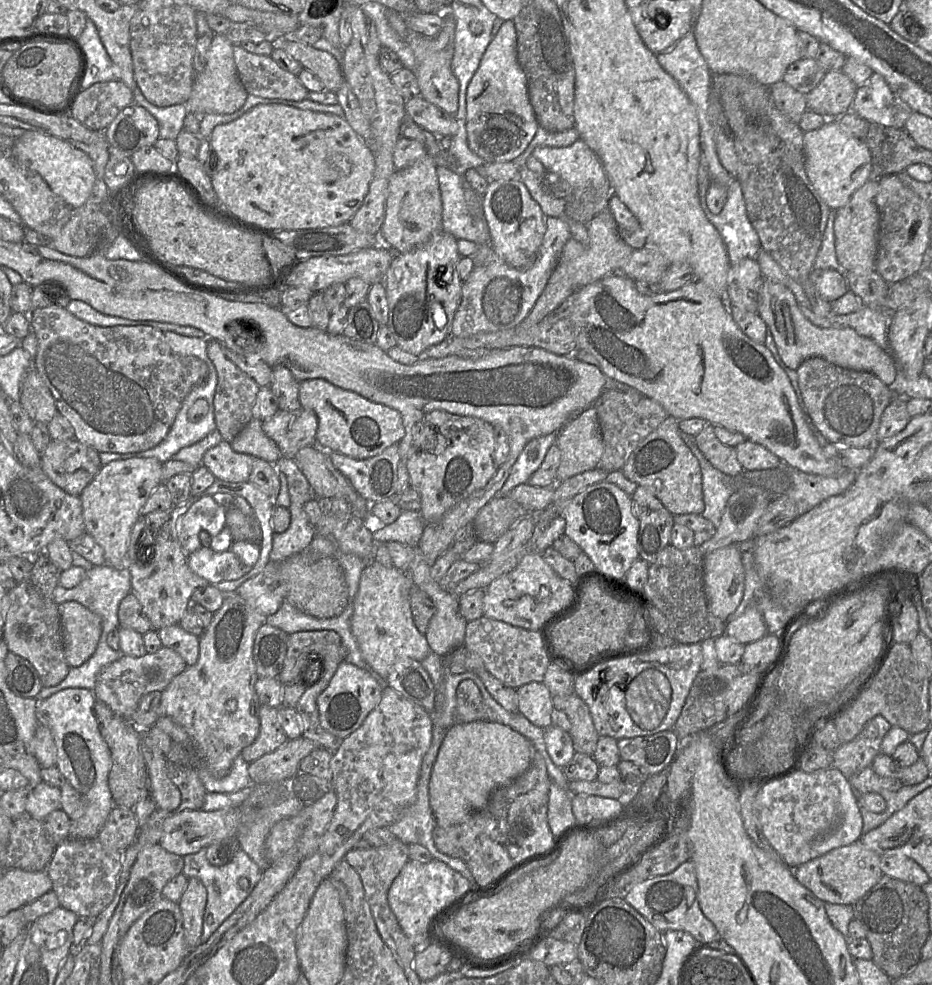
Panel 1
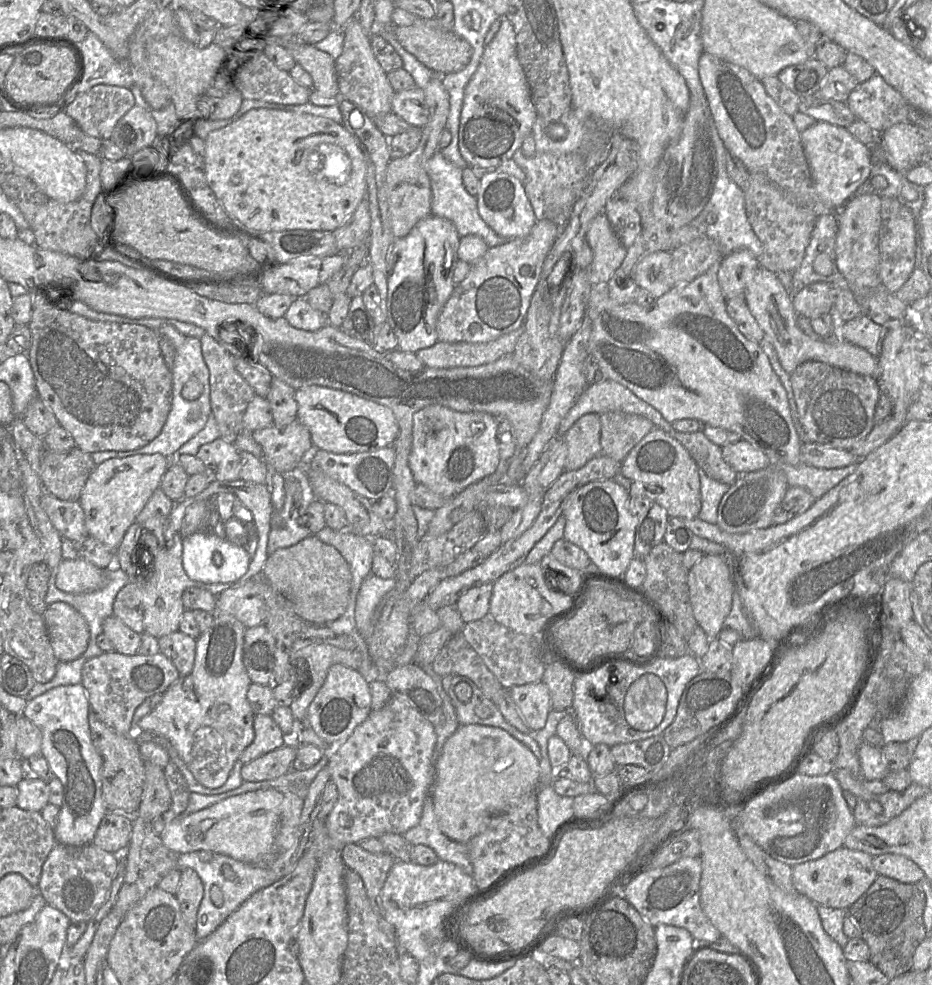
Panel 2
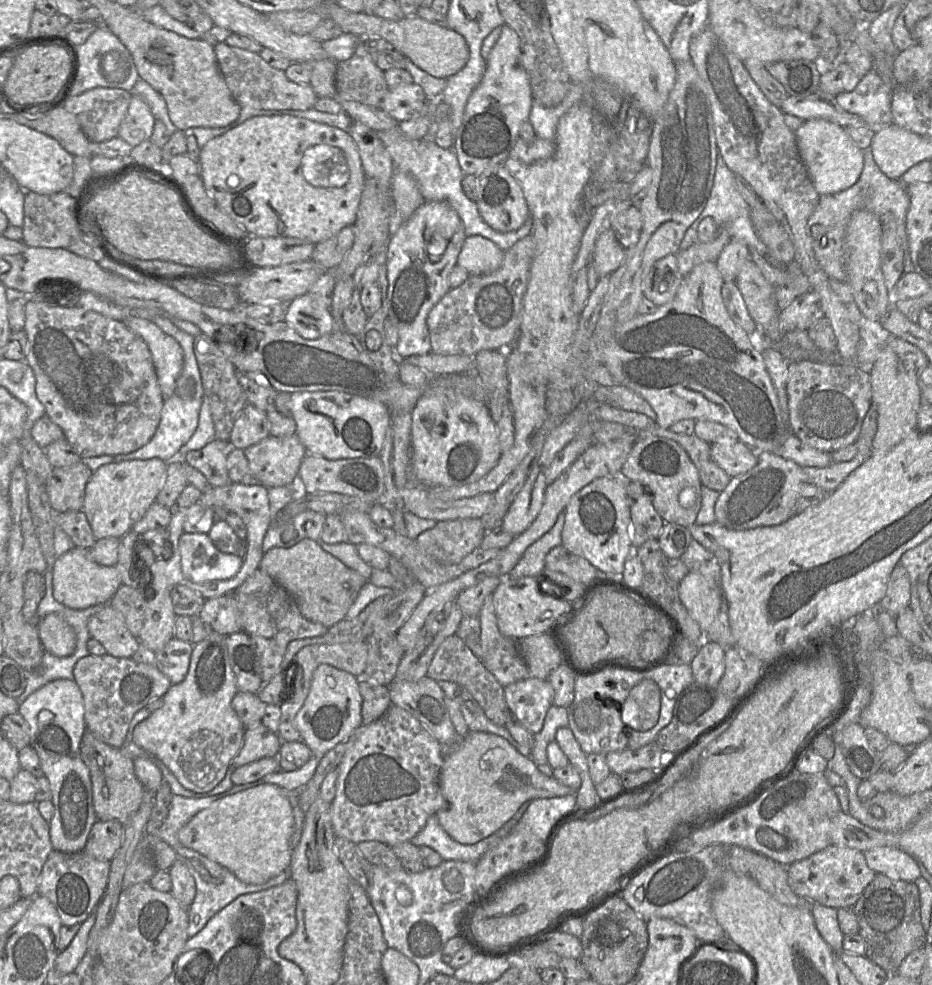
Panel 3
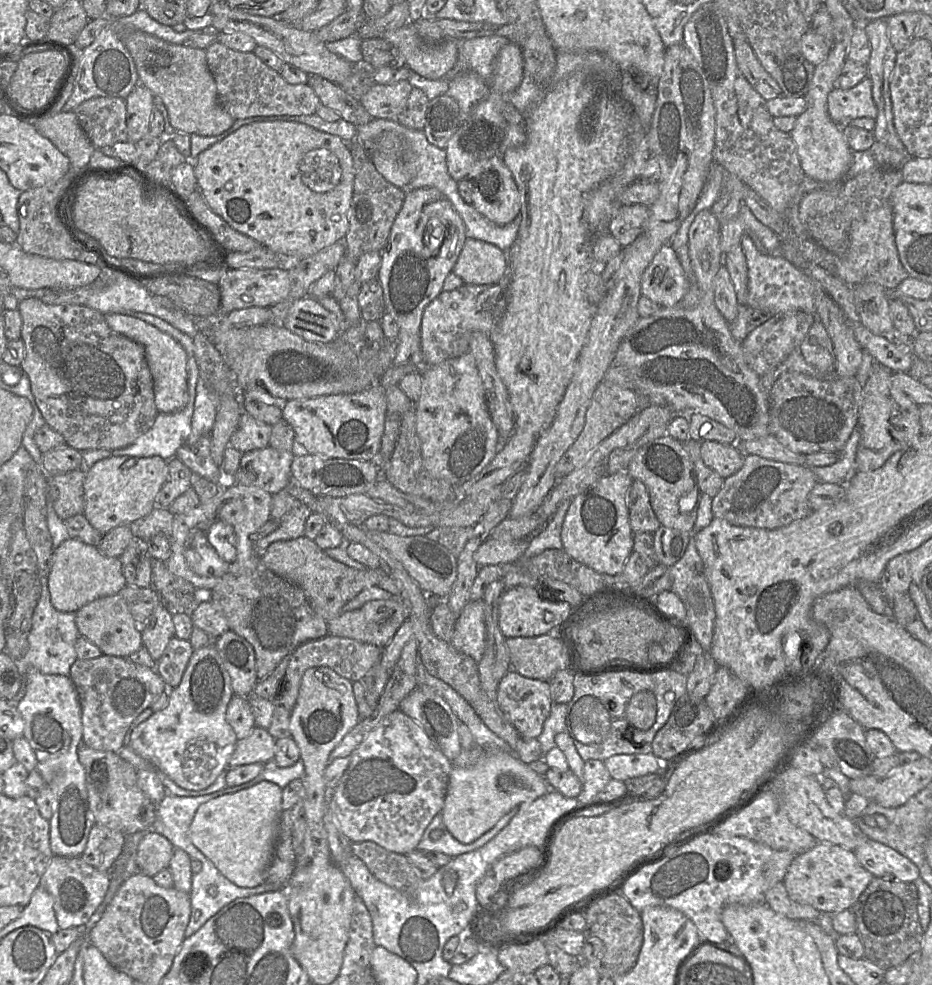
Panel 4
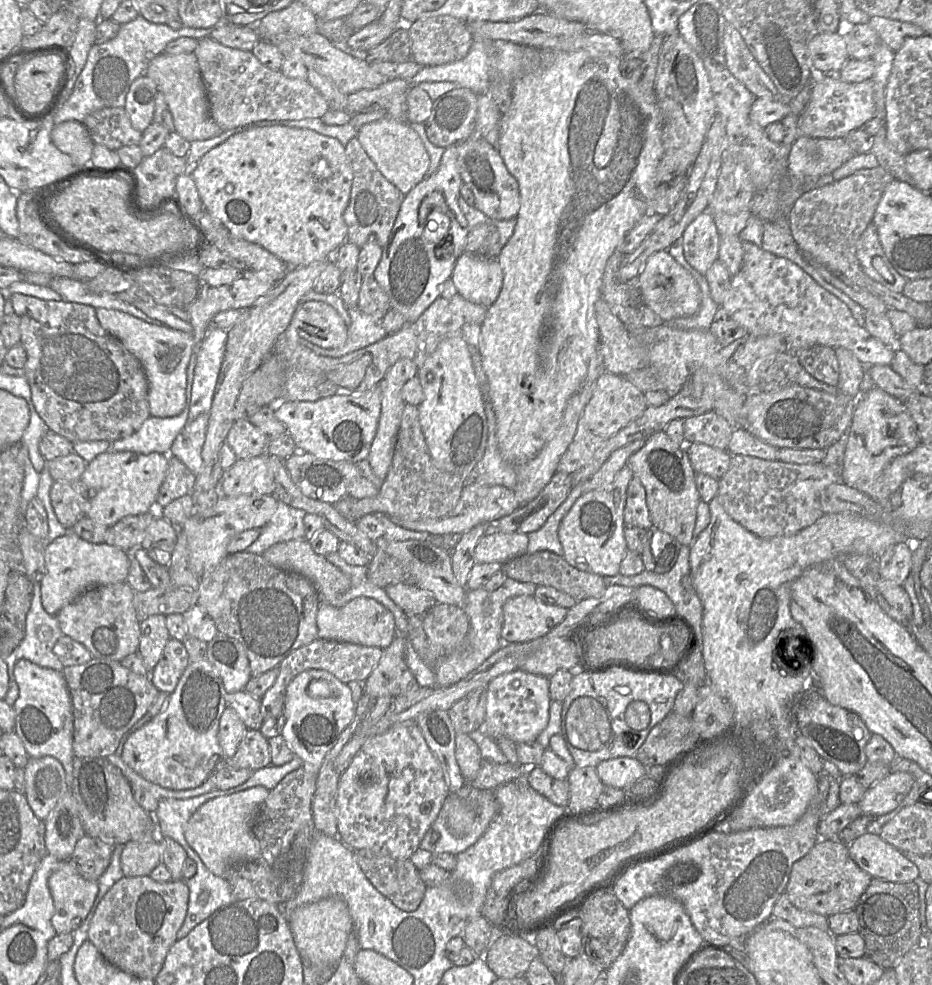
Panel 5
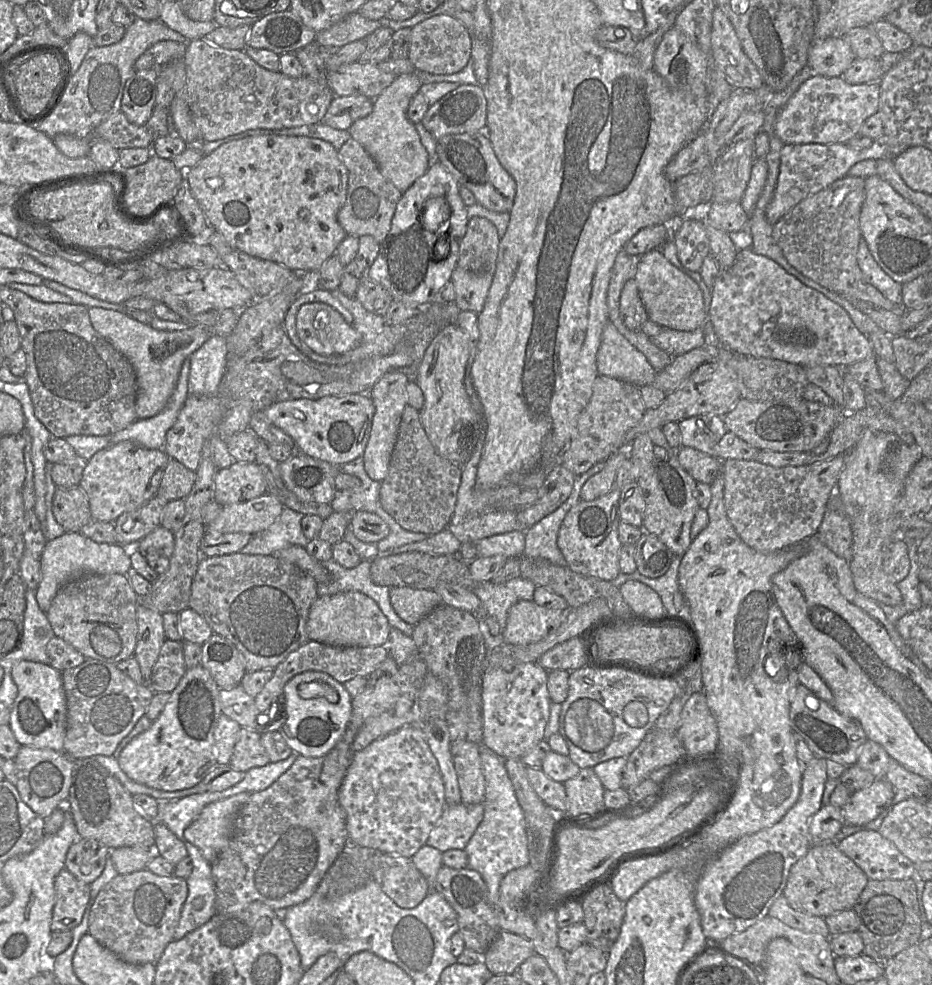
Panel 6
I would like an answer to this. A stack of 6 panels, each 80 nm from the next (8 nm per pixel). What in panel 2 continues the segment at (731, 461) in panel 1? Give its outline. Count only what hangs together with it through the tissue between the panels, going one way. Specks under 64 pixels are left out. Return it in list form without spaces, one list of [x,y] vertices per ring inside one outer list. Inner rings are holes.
[[[661,426],[655,428],[664,430],[678,440],[688,450],[698,467],[710,478],[728,485],[732,485],[738,479],[738,473],[723,459],[722,447],[710,441],[701,429],[685,433],[674,428],[673,431]]]

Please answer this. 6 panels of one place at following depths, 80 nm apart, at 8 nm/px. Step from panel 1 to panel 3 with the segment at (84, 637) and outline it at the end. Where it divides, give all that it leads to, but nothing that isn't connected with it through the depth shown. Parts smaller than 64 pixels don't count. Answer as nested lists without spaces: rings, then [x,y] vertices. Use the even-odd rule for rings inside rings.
[[[58,613],[45,616],[38,624],[38,631],[45,651],[52,655],[68,657],[75,652],[75,631]]]

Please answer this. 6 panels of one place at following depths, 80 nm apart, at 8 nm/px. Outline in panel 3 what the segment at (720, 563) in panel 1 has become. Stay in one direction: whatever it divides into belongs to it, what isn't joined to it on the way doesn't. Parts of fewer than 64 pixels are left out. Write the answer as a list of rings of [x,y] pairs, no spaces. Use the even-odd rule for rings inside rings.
[[[688,572],[679,582],[679,599],[701,630],[706,632],[719,612],[723,595],[713,577]]]

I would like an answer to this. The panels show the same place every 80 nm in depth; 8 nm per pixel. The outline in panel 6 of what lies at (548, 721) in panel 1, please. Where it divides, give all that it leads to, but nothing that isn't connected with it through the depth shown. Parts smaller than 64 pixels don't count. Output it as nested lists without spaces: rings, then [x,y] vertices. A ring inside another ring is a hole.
[[[486,650],[486,668],[482,674],[482,679],[481,679],[481,698],[482,698],[482,715],[483,715],[482,743],[484,746],[486,746],[491,751],[493,751],[498,756],[504,759],[522,758],[522,756],[526,753],[526,751],[528,751],[532,746],[543,740],[544,730],[549,720],[550,704],[551,704],[547,688],[547,676],[548,676],[548,671],[542,668],[537,662],[518,664],[511,671],[506,671],[502,668],[497,668],[497,667],[487,667],[487,650]]]

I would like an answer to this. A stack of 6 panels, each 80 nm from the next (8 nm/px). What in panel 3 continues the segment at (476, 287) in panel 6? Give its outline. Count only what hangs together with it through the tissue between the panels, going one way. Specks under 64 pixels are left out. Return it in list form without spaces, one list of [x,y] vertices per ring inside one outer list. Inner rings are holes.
[[[474,235],[466,237],[457,265],[469,275],[488,275],[500,268],[504,252],[491,240]]]

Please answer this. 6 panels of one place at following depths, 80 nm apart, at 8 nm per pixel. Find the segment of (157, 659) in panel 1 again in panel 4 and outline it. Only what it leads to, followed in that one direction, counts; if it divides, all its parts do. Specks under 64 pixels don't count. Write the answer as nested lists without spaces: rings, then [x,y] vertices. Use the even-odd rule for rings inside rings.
[[[109,655],[77,659],[70,668],[69,677],[76,687],[81,705],[82,743],[99,751],[116,753],[121,749],[132,722],[164,691],[168,691],[165,681],[155,669]]]

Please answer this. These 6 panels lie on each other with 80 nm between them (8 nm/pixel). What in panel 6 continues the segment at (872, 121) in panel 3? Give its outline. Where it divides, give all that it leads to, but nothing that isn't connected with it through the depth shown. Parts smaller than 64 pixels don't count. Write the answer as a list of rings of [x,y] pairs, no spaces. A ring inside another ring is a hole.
[[[813,75],[804,81],[780,109],[774,135],[784,144],[847,143],[863,122],[879,110],[880,81],[853,84],[842,76]]]

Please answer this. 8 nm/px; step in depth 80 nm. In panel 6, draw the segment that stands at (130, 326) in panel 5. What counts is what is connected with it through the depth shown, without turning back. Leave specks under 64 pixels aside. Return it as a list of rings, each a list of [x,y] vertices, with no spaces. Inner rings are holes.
[[[92,307],[88,313],[94,329],[124,355],[135,370],[135,411],[138,419],[153,417],[166,407],[185,359],[211,336],[212,327],[205,325],[196,325],[185,330],[161,331],[115,310]]]

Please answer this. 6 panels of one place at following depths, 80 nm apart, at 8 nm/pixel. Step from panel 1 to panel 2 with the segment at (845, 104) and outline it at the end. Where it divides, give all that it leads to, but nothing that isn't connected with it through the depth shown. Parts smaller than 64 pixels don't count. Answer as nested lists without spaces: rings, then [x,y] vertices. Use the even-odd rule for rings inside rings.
[[[842,65],[829,69],[822,80],[821,87],[814,96],[845,102],[849,94],[858,86],[858,81]]]

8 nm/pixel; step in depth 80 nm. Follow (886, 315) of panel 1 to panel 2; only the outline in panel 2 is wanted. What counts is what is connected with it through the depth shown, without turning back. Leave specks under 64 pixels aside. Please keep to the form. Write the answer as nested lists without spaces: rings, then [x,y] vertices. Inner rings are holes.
[[[866,314],[845,321],[842,326],[842,339],[867,350],[875,357],[881,353],[882,343],[888,329],[875,323]]]

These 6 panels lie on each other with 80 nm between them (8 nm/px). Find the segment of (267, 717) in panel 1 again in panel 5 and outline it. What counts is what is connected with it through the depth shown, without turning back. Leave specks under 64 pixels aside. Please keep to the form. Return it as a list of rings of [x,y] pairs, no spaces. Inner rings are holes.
[[[248,729],[235,754],[224,761],[233,768],[257,770],[271,765],[268,739],[260,730]]]

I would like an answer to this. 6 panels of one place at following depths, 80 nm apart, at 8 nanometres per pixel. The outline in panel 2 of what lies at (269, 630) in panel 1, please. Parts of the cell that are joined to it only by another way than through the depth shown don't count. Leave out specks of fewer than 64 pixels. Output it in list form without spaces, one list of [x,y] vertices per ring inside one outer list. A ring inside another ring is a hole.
[[[265,625],[247,628],[244,634],[243,663],[253,684],[274,682],[275,639]]]

